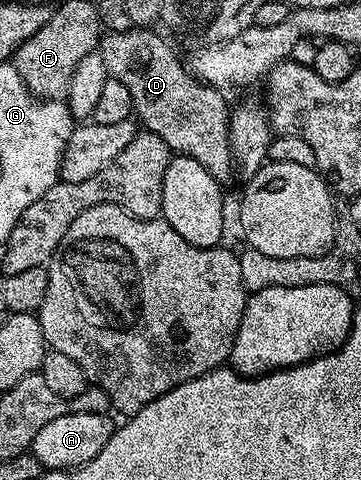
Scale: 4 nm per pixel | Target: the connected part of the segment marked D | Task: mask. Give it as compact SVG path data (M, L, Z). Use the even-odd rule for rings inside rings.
M143 27L120 33L109 31L101 37L98 53L106 64L109 77L118 80L129 89L133 115L141 127L151 134L158 135L175 155L190 156L210 172L216 182L226 184L232 176L232 170L234 174L232 145L229 142L231 107L222 96L223 91L193 77L183 61L178 60L171 46L156 32Z

